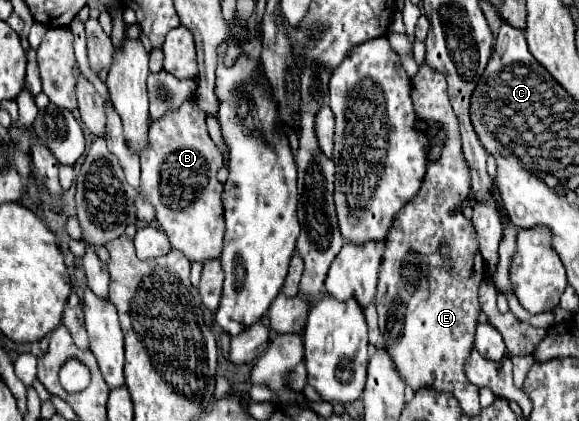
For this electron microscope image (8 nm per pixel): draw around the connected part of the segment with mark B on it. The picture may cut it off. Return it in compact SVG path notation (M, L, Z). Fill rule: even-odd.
M184 103L174 113L168 113L164 119L154 121L150 125L150 149L140 157L142 161L142 183L140 195L148 199L154 207L158 227L168 235L174 249L182 251L188 261L210 261L218 259L222 251L224 239L224 215L222 215L222 187L216 187L216 171L222 167L222 153L208 137L204 125L204 111L196 107L196 103Z

